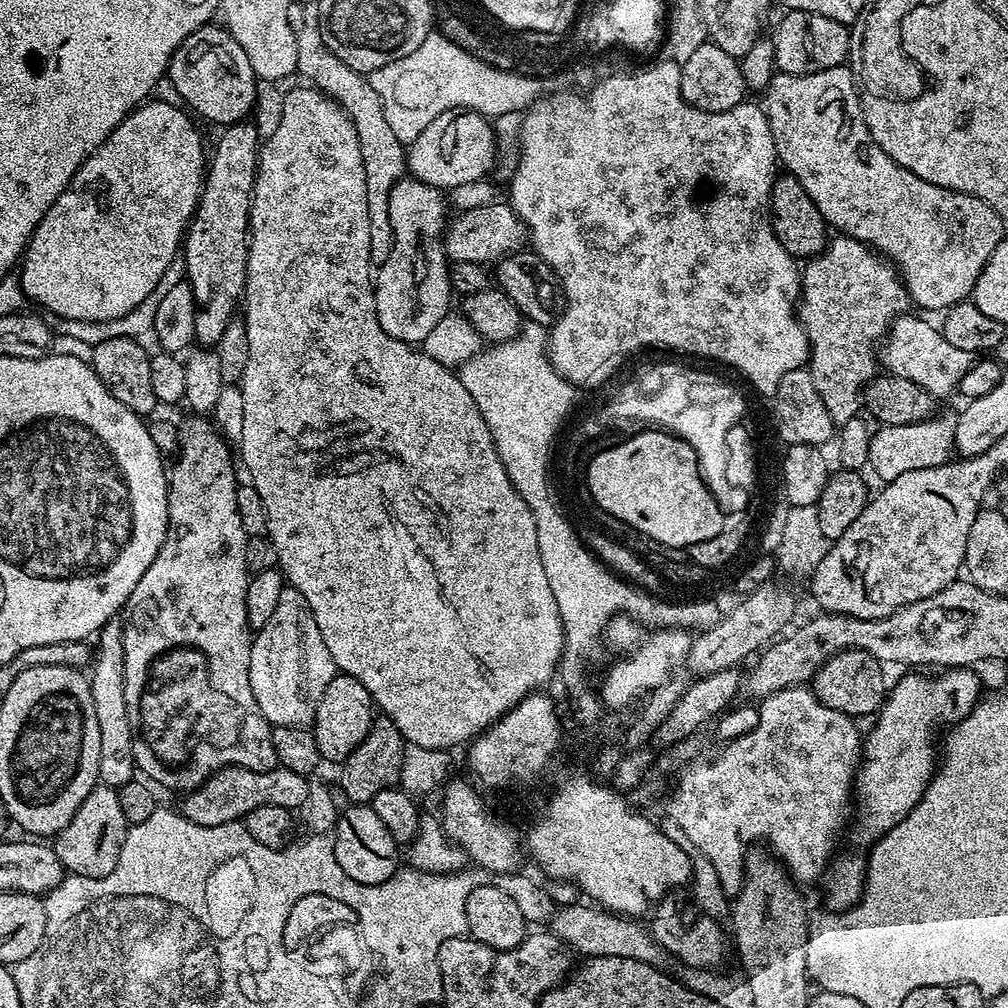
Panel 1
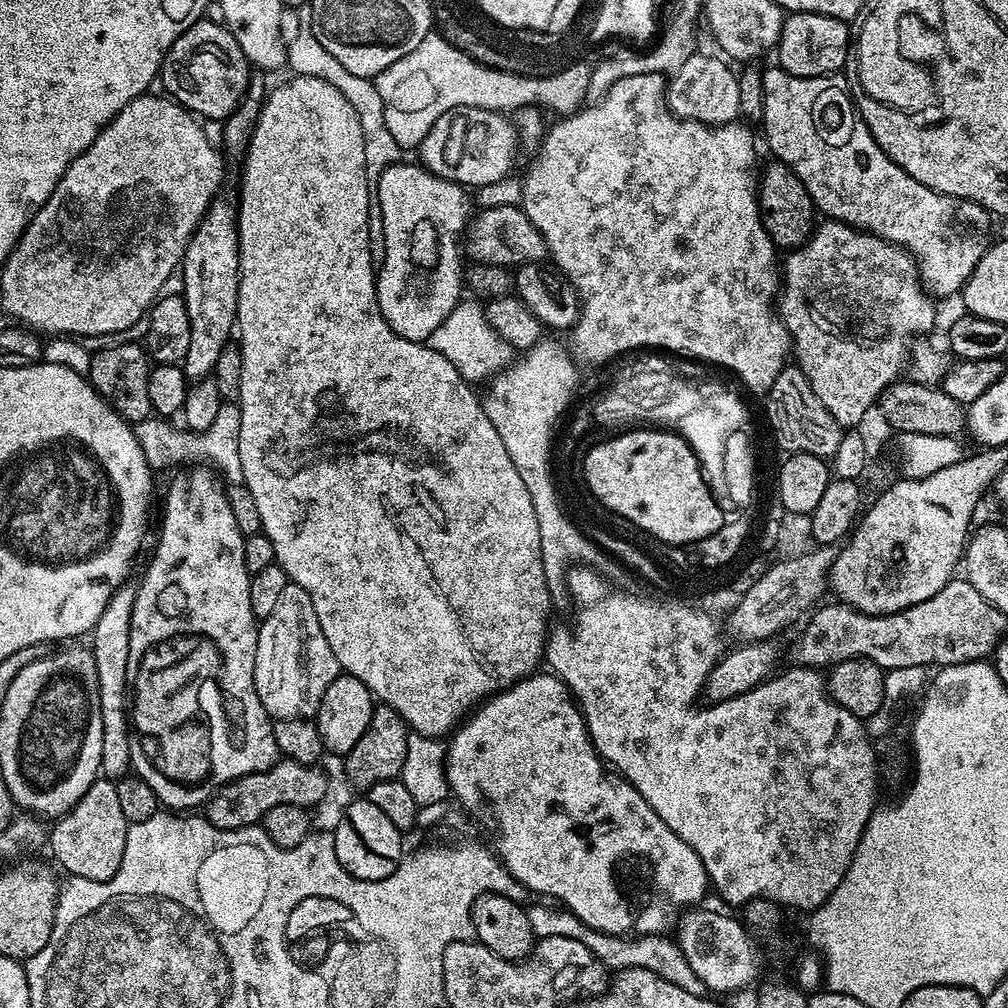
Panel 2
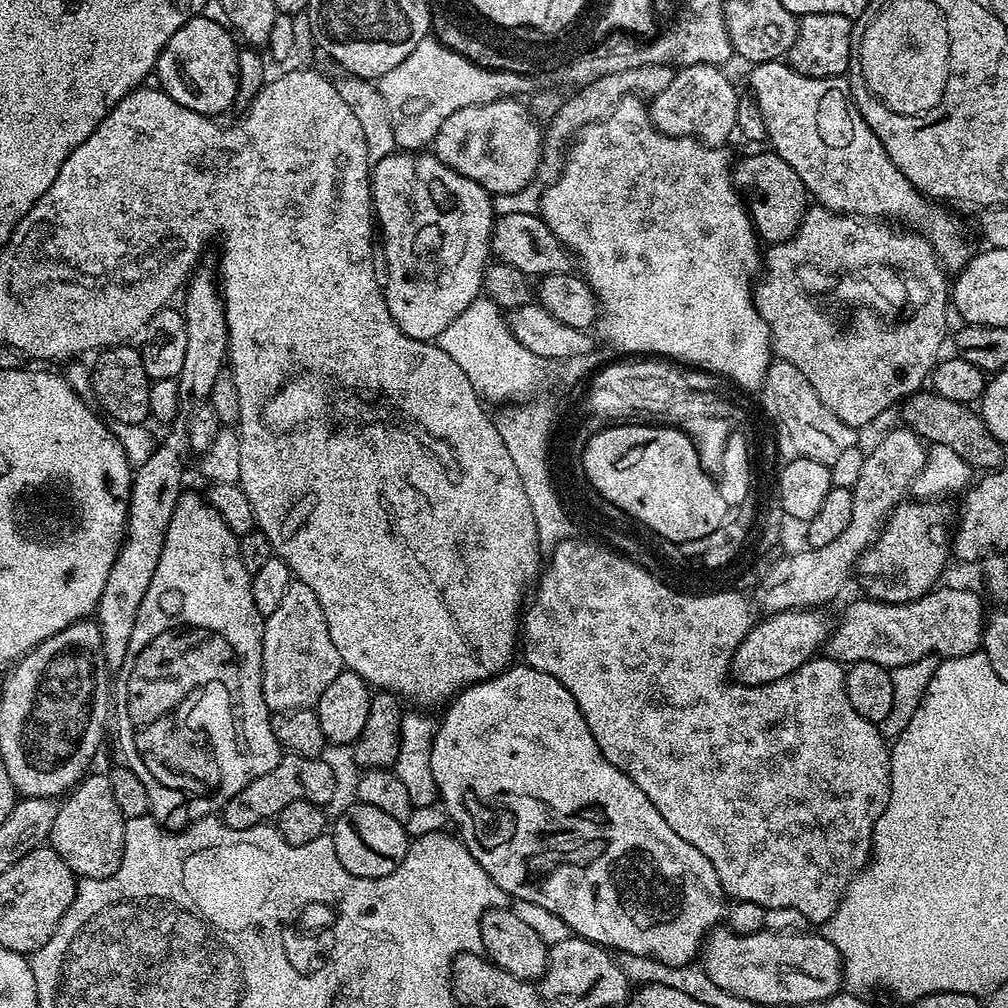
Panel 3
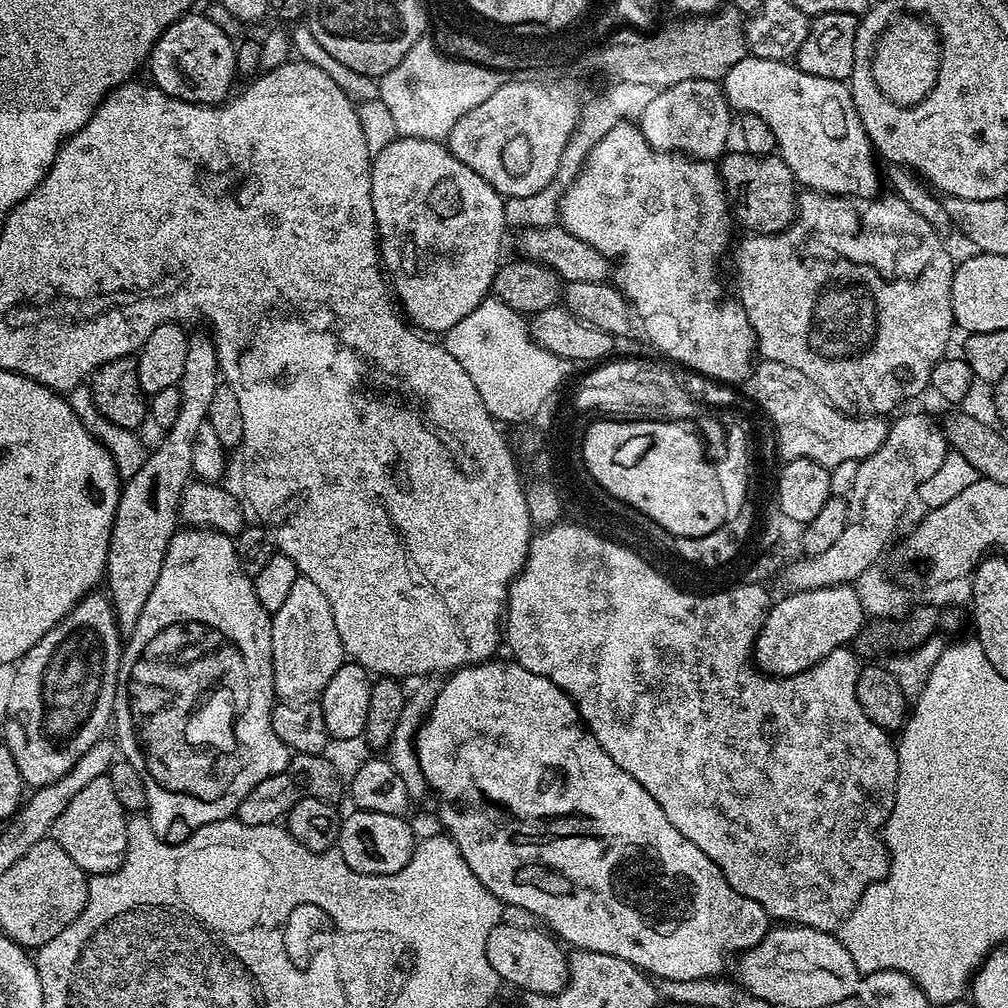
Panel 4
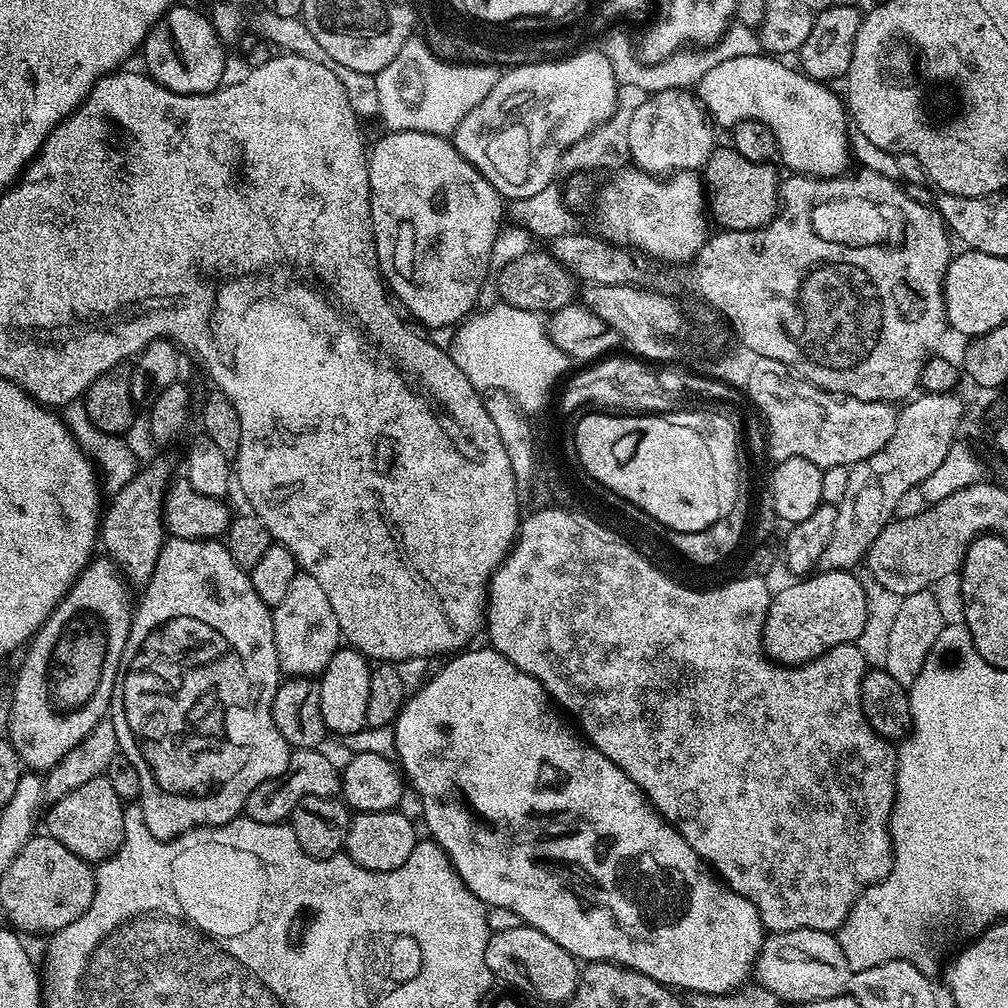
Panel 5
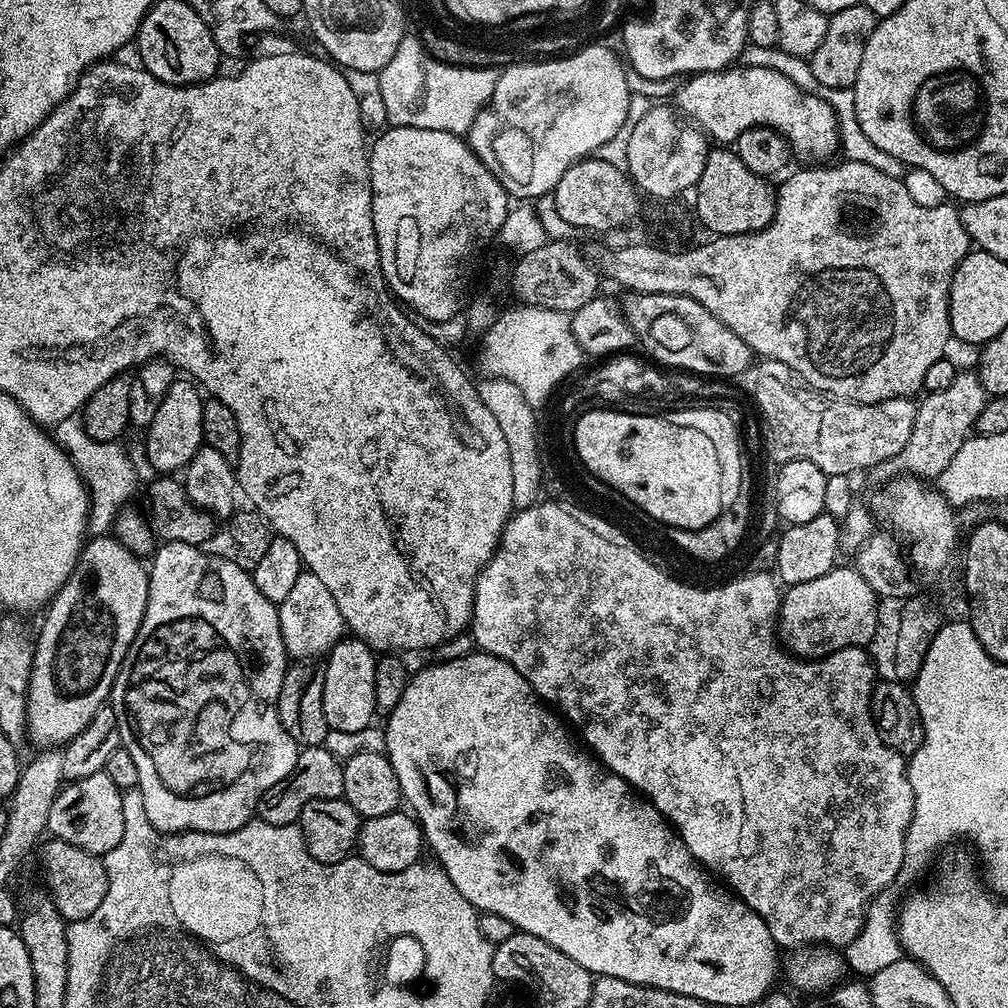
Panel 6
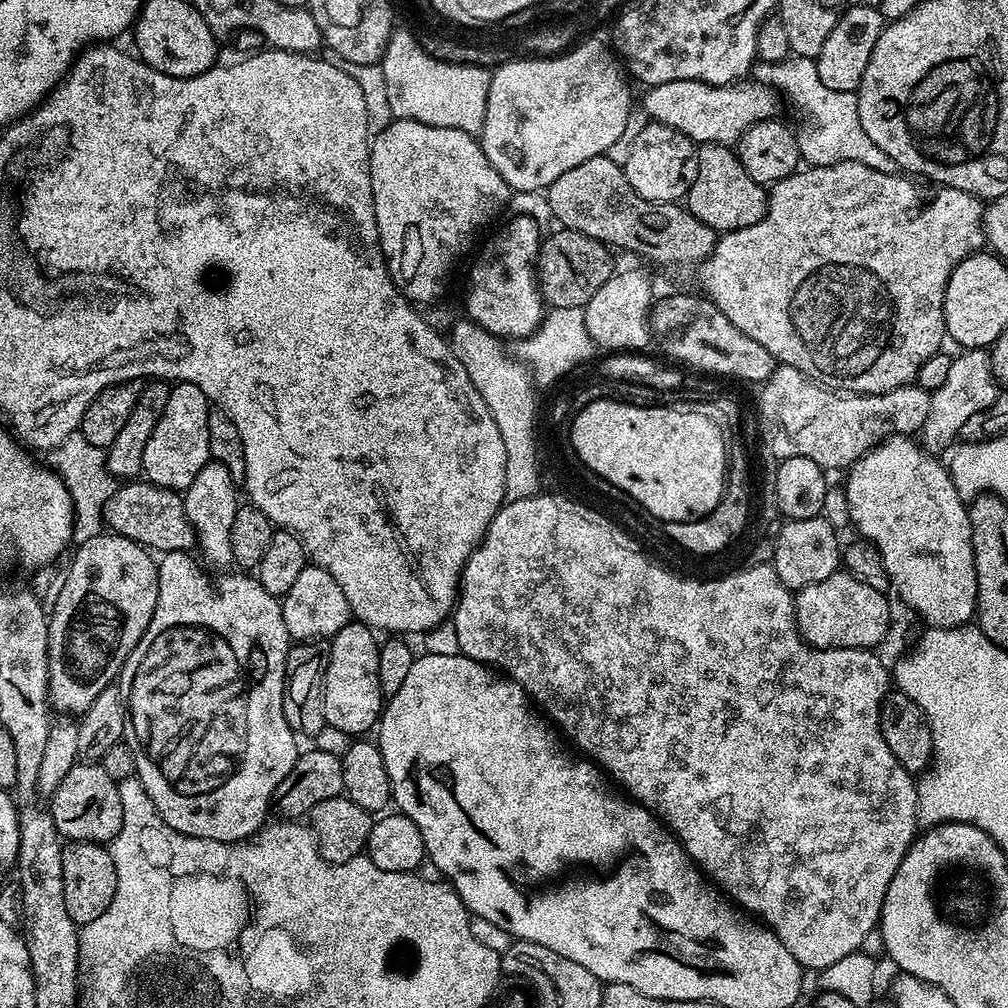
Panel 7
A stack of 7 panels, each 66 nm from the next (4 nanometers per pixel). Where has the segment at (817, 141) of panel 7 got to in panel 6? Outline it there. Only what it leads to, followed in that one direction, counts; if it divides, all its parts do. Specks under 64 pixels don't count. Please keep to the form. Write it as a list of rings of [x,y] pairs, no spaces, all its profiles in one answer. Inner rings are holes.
[[[749,45],[745,49],[744,58],[753,67],[778,70],[779,73],[784,74],[786,78],[790,78],[796,86],[804,91],[819,91],[818,94],[835,110],[836,120],[839,123],[840,150],[842,154],[844,152],[845,159],[864,162],[895,180],[905,177],[906,166],[900,160],[894,158],[892,154],[887,154],[884,150],[878,149],[878,146],[874,145],[874,142],[870,141],[870,138],[867,138],[866,134],[863,133],[854,109],[854,92],[852,88],[821,88],[817,78],[814,77],[811,63],[805,57],[791,55],[789,52],[782,51],[778,46],[758,47]]]

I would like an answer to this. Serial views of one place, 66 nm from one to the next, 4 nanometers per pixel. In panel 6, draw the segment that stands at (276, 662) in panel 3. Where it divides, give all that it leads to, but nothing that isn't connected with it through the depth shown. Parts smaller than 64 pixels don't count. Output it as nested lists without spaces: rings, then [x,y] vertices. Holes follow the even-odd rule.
[[[303,571],[294,582],[294,590],[280,605],[280,629],[282,642],[289,657],[296,662],[308,662],[311,656],[323,657],[345,635],[346,625],[338,610],[338,602],[334,602],[334,594],[326,590],[326,585],[313,572]]]

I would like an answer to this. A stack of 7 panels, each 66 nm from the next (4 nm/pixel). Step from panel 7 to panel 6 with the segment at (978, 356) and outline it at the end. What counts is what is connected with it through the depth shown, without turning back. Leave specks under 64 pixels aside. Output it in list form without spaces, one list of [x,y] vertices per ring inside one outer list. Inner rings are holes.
[[[957,371],[954,382],[946,386],[941,392],[927,393],[919,401],[914,418],[914,430],[910,434],[910,442],[901,450],[894,464],[901,469],[901,473],[917,478],[938,478],[942,470],[958,454],[958,446],[966,442],[973,435],[976,419],[982,414],[985,404],[990,397],[984,391],[982,382],[976,377],[975,371]]]

